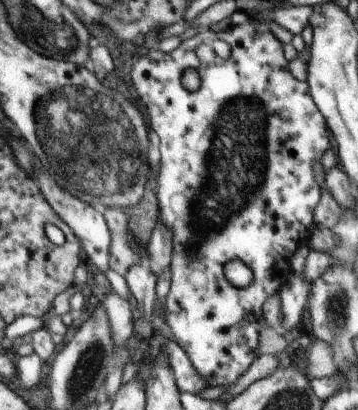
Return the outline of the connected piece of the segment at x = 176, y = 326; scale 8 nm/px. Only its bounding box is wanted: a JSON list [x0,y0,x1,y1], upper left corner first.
[131,18,330,387]

